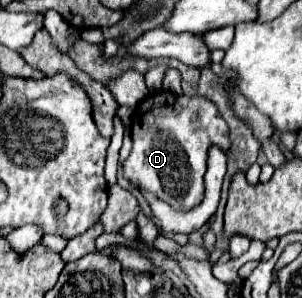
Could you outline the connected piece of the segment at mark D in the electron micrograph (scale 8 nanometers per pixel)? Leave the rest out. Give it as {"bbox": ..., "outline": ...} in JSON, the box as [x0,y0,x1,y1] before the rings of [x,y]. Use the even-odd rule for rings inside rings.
{"bbox":[124,90,230,210],"outline":[[[158,90],[148,94],[132,114],[132,152],[124,162],[124,178],[130,180],[134,186],[140,186],[152,194],[156,194],[160,200],[170,204],[176,210],[190,210],[198,206],[204,198],[204,174],[206,174],[206,160],[210,146],[218,146],[222,152],[230,150],[230,138],[228,138],[228,126],[224,118],[218,114],[218,108],[214,102],[206,100],[204,96],[184,96],[174,94],[168,90]]]}

